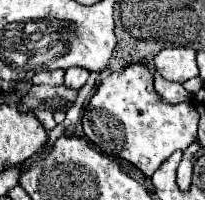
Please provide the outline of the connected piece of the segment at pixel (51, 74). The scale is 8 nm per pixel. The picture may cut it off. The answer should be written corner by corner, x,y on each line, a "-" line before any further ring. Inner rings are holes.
57,69
57,71
41,71
37,75
33,75
33,83
35,85
61,85
63,83
63,69

